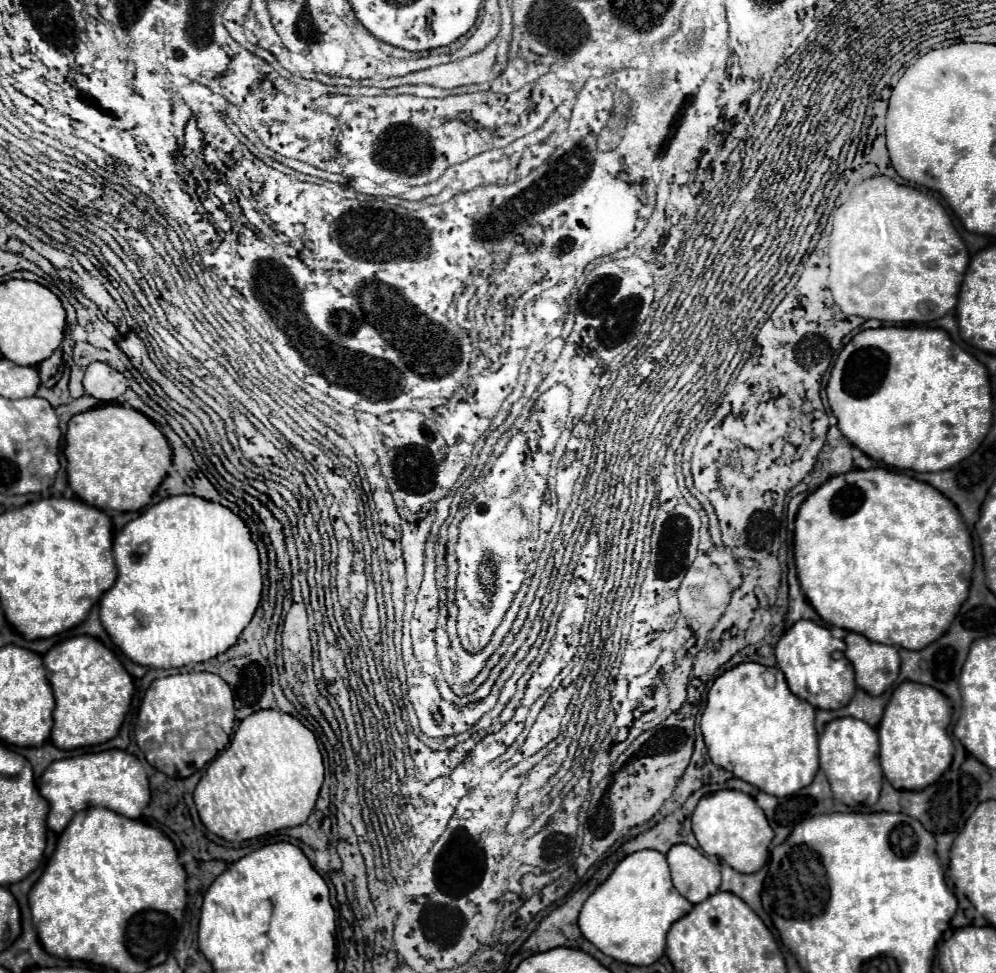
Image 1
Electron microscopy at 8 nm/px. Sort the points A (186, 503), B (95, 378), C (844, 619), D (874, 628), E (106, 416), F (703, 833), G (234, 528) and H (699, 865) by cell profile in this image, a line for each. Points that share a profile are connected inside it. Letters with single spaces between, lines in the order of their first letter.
A G
B
C D
E
F
H

